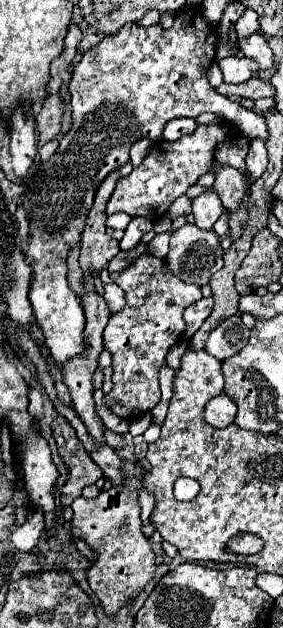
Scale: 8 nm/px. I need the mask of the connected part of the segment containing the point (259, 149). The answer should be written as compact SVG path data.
M251 138L249 142L249 152L247 152L247 170L251 172L251 178L259 178L261 172L265 172L265 164L267 164L267 148L265 142L261 138Z

